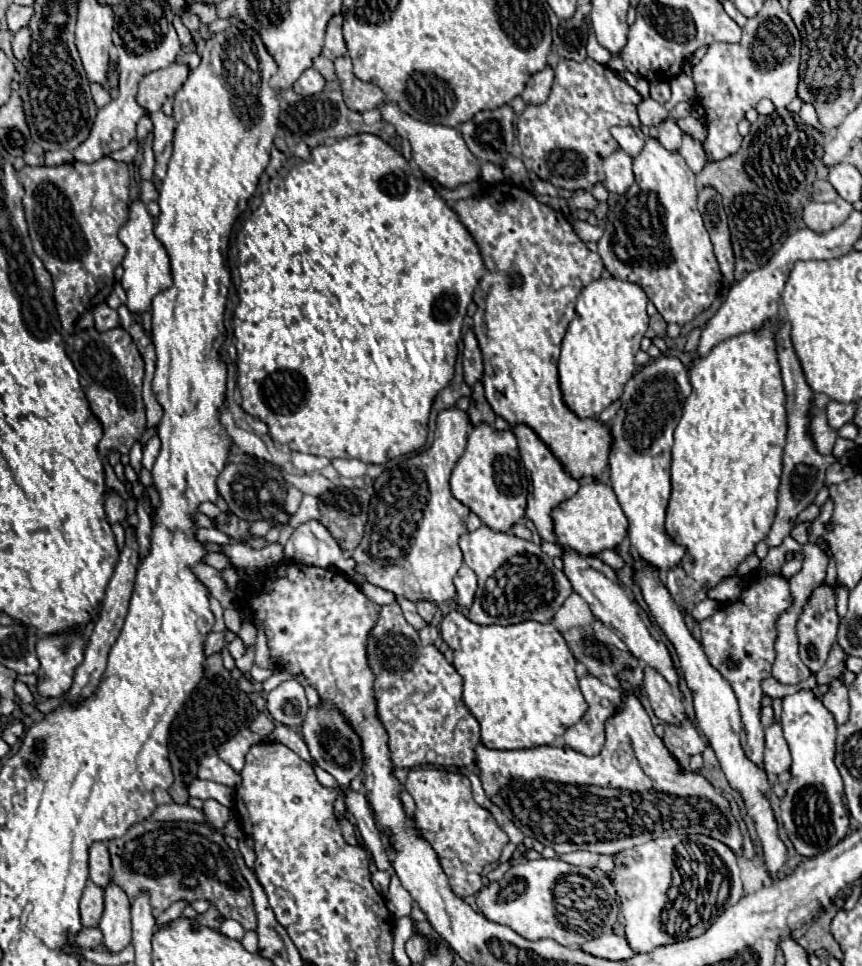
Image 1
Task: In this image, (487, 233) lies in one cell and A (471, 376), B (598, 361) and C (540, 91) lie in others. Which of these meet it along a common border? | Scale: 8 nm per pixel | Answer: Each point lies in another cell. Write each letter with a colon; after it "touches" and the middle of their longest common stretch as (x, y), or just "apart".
A: touches (481, 353)
B: touches (560, 353)
C: apart

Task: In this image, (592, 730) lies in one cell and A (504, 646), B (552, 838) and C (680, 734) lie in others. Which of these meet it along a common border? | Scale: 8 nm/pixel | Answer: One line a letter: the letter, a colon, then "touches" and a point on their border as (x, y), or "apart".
A: touches (583, 714)
B: touches (601, 748)
C: apart

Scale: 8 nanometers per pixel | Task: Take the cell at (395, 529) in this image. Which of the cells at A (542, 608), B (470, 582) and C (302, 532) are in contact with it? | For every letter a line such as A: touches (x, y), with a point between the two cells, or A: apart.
A: touches (460, 547)
B: touches (453, 583)
C: touches (352, 560)

